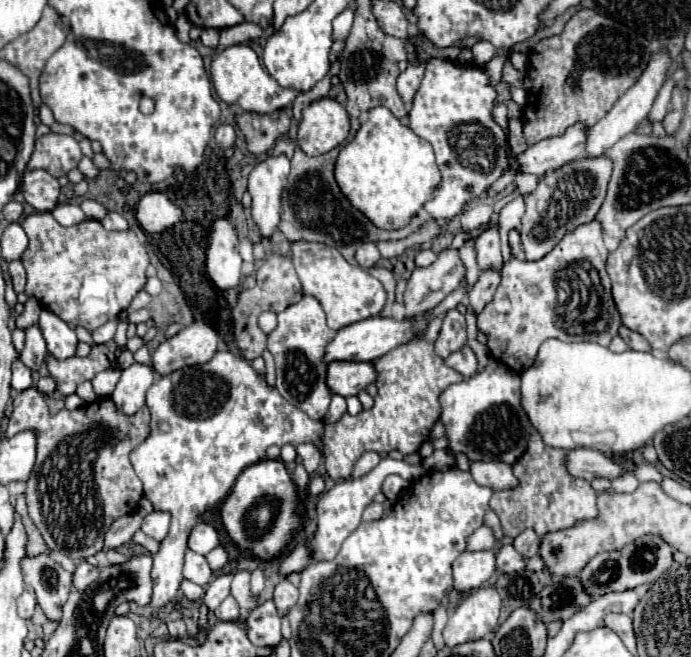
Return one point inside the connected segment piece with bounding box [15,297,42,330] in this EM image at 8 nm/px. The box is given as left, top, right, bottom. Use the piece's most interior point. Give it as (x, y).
(30, 315)

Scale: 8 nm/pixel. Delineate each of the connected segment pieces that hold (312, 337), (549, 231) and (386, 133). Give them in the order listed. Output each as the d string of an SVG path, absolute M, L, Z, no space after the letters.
M304 295L298 303L286 307L278 313L278 327L268 335L268 351L274 355L276 361L276 389L278 393L298 409L302 409L308 417L322 421L332 391L326 383L328 363L324 361L326 345L334 339L336 331L326 325L326 315L314 297Z
M606 155L576 159L548 173L538 183L538 187L530 195L526 195L526 213L522 217L520 235L528 261L542 259L550 249L554 249L554 245L558 245L558 241L566 233L574 231L584 223L590 223L596 217L606 197L612 167L614 163Z
M386 107L370 109L356 137L340 151L334 171L346 199L386 231L406 227L424 203L434 197L442 181L432 145L400 123Z

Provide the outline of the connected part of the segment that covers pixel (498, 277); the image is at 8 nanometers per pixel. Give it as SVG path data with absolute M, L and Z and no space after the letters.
M484 269L480 271L480 277L476 281L476 285L470 291L470 307L480 313L484 309L484 305L492 299L496 287L502 281L502 273L498 269Z

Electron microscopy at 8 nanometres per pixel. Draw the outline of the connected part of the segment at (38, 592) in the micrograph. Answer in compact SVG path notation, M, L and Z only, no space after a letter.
M26 557L22 561L22 573L46 617L50 621L58 621L72 587L72 575L52 557Z

